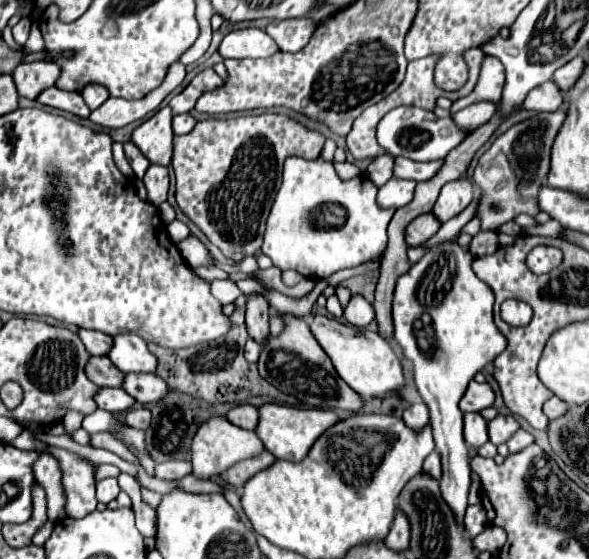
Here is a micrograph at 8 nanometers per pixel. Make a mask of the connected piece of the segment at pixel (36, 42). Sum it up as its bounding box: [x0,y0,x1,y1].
[24,22,44,54]

